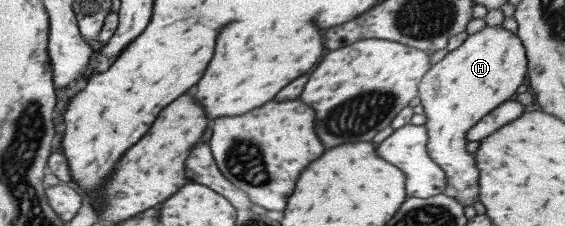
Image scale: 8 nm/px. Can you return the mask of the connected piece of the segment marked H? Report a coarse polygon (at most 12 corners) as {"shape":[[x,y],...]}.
{"shape":[[486,26],[417,86],[427,155],[478,199],[467,130],[525,83],[517,35]]}

